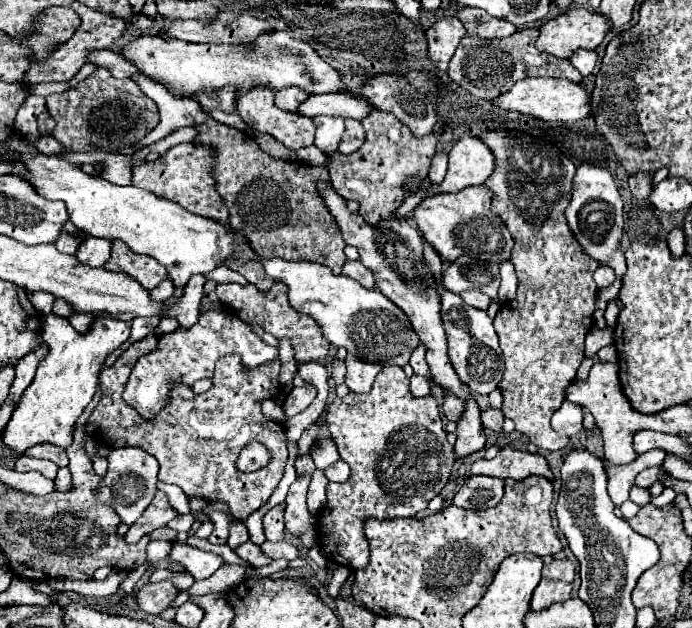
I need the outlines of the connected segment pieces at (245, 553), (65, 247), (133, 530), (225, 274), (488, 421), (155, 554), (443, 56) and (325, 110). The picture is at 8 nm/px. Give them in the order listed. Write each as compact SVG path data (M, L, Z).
M244 542L244 544L240 544L238 548L234 548L234 552L242 558L242 560L246 560L248 564L252 564L252 566L266 566L271 563L271 558L268 556L264 556L264 554L260 554L260 548L254 544L254 542Z
M64 232L64 234L58 238L58 242L56 242L56 248L58 248L60 252L64 252L64 254L74 254L80 242L82 242L80 238L72 238L70 234L66 234L66 232Z
M156 490L154 500L152 500L150 506L144 510L142 518L136 520L136 524L130 526L130 530L128 530L128 534L126 534L124 538L126 538L126 542L132 542L132 544L134 544L134 542L138 542L142 536L150 534L152 530L166 526L166 524L168 524L172 518L176 518L176 516L178 516L178 512L170 506L168 496L166 496L162 490Z
M218 266L216 270L212 270L210 274L206 274L206 278L210 280L216 280L218 284L220 282L238 282L238 284L248 284L248 280L246 278L242 278L238 272L234 272L234 270L230 270L228 266Z
M486 408L482 410L482 424L484 428L492 430L492 432L500 432L502 424L504 424L504 414L498 408Z
M152 540L148 544L148 564L158 562L162 558L166 558L172 552L172 542L164 542L164 540Z
M448 16L438 20L434 26L426 30L428 38L428 58L436 64L440 72L448 70L448 62L460 42L460 38L466 34L464 24L456 16Z
M334 92L334 94L310 94L306 102L298 106L298 112L302 116L314 118L318 114L328 114L328 116L340 116L340 118L354 118L354 120L364 120L372 106L366 102L366 98L354 98L344 92Z

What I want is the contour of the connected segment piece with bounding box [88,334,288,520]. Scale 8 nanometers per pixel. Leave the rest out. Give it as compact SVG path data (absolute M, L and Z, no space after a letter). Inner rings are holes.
M154 334L130 346L110 368L100 374L102 398L88 420L88 436L110 448L136 446L152 454L160 462L158 478L168 484L180 486L188 496L218 500L228 504L232 516L246 520L252 512L260 510L272 492L276 490L284 464L288 460L286 450L286 430L278 422L268 420L262 414L262 402L272 400L282 392L278 374L280 360L266 362L254 370L246 370L238 354L222 356L216 362L214 386L204 394L194 394L188 386L174 386L170 392L168 406L152 420L146 422L128 406L122 398L122 390L128 382L132 366L142 354L156 348L158 338ZM250 442L260 442L270 452L270 462L255 472L236 470L236 460L240 450Z

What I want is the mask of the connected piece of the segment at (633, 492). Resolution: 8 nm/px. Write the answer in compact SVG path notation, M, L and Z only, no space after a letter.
M633 485L630 489L629 499L640 506L644 506L650 503L652 497L650 496L648 489L643 489Z

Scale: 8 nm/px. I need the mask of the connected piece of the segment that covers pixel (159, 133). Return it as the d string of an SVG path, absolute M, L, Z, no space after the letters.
M144 76L134 78L134 80L142 88L142 92L158 104L158 110L160 110L160 124L142 140L144 146L150 146L150 144L166 138L168 134L172 134L178 128L194 126L208 118L196 100L172 96L164 86L158 86L154 80L148 80Z

